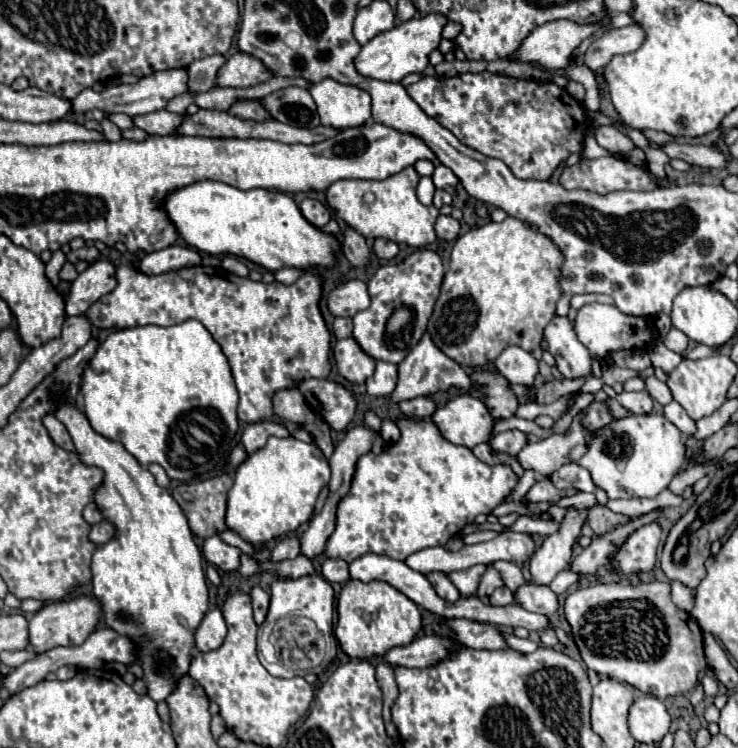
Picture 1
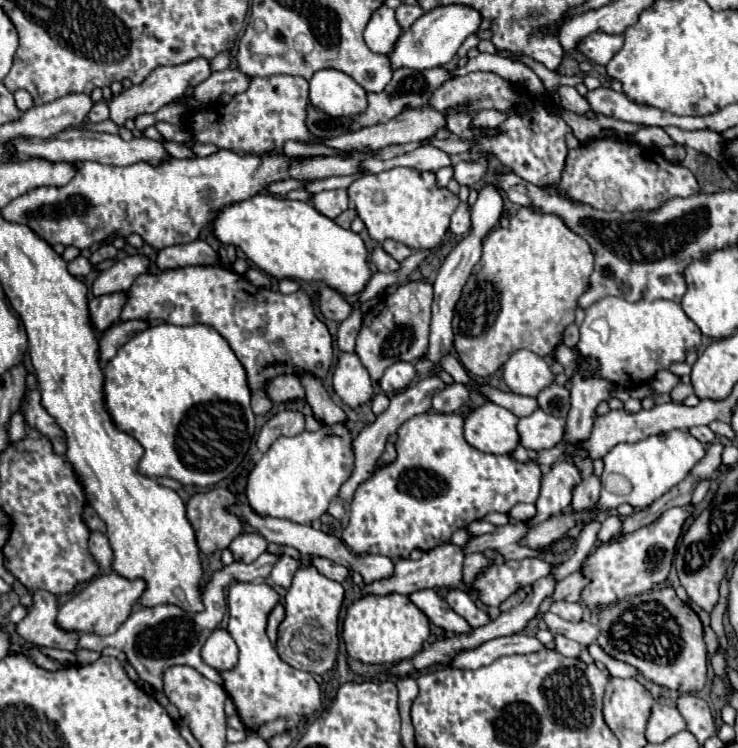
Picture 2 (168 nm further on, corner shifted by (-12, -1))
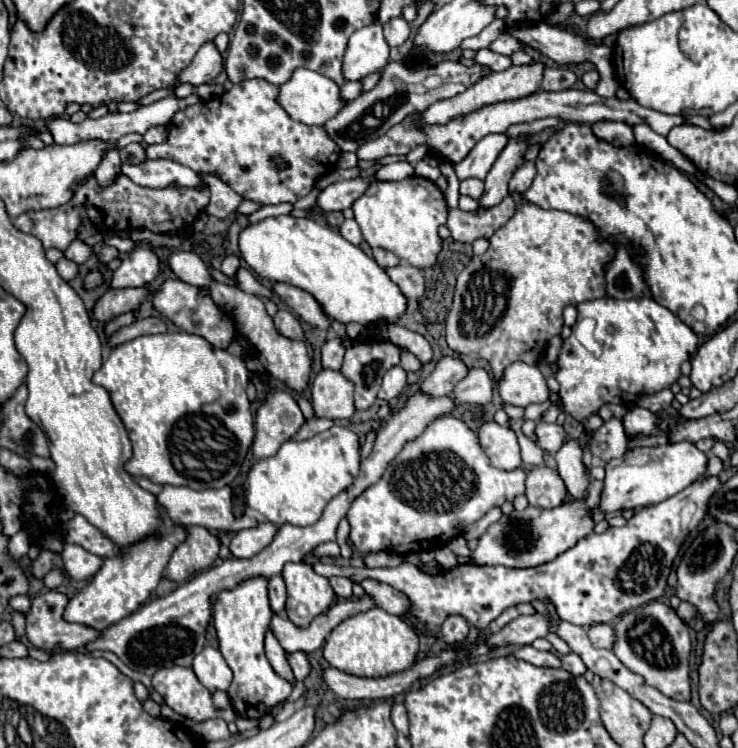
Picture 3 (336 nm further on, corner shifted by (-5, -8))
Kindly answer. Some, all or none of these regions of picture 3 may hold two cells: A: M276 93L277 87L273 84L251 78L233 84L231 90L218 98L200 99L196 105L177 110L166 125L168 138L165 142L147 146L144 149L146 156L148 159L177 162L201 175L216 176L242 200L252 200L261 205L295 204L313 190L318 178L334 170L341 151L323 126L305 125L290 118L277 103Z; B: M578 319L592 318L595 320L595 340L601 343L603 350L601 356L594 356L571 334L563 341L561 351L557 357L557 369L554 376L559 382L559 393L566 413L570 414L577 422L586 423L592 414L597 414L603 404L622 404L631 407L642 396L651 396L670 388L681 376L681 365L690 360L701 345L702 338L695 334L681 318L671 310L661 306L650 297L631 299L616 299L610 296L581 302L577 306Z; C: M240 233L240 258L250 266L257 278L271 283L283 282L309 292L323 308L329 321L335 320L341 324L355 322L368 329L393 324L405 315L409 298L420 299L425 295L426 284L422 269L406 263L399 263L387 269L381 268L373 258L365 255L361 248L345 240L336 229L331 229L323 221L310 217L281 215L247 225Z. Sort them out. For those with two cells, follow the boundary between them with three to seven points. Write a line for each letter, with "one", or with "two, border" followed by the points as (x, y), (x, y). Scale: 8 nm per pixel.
A: one
B: one
C: two, border (386, 269), (388, 277), (408, 298)

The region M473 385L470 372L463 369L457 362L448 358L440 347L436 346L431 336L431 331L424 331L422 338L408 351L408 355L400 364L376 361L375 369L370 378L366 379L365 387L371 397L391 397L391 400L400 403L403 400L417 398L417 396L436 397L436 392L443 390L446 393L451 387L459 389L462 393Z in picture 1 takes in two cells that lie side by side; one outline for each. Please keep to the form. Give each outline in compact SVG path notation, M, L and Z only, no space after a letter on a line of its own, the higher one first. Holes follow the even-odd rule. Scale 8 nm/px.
M424 331L422 338L408 351L408 355L400 362L398 366L398 382L391 394L391 400L400 403L403 400L417 398L417 396L436 397L436 392L443 390L446 393L451 387L459 389L462 393L473 385L471 381L470 372L463 369L457 362L448 358L440 347L436 346L431 336L431 331Z
M376 361L375 369L370 378L366 379L365 387L371 397L391 397L398 382L398 366L392 362Z

